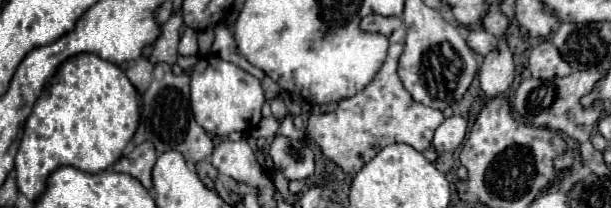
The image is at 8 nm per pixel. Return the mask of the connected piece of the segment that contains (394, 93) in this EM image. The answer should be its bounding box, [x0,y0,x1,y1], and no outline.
[307,43,445,173]

